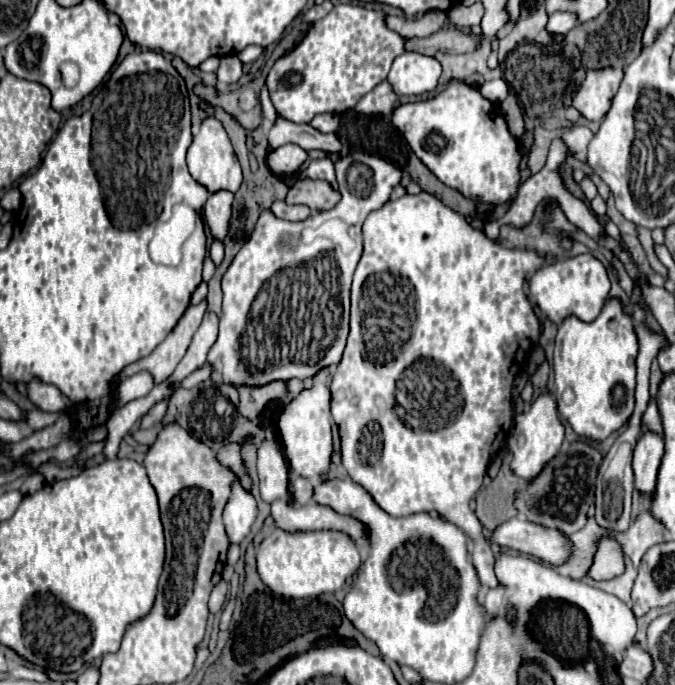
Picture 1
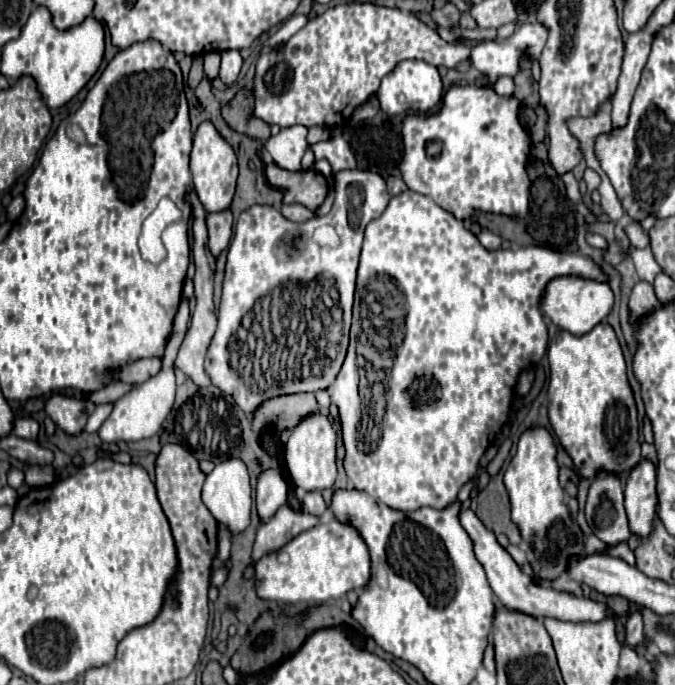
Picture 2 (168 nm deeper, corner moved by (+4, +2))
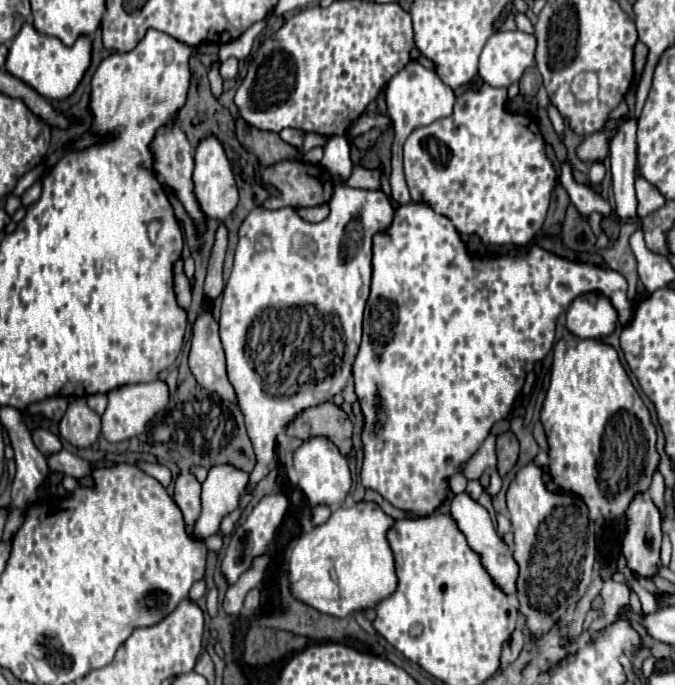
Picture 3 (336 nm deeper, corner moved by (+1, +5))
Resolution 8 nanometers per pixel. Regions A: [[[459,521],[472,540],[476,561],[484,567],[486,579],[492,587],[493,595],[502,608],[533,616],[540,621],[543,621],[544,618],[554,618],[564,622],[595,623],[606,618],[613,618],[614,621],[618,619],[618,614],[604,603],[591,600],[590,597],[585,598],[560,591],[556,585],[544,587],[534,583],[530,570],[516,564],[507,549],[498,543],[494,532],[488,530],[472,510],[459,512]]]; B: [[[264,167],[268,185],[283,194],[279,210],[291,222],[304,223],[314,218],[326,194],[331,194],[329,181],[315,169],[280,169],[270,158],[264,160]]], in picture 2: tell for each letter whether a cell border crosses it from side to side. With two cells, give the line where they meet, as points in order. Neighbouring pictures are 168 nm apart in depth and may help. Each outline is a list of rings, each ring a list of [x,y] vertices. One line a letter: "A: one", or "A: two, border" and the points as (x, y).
A: one
B: two, border (282, 204), (300, 203), (317, 212)

